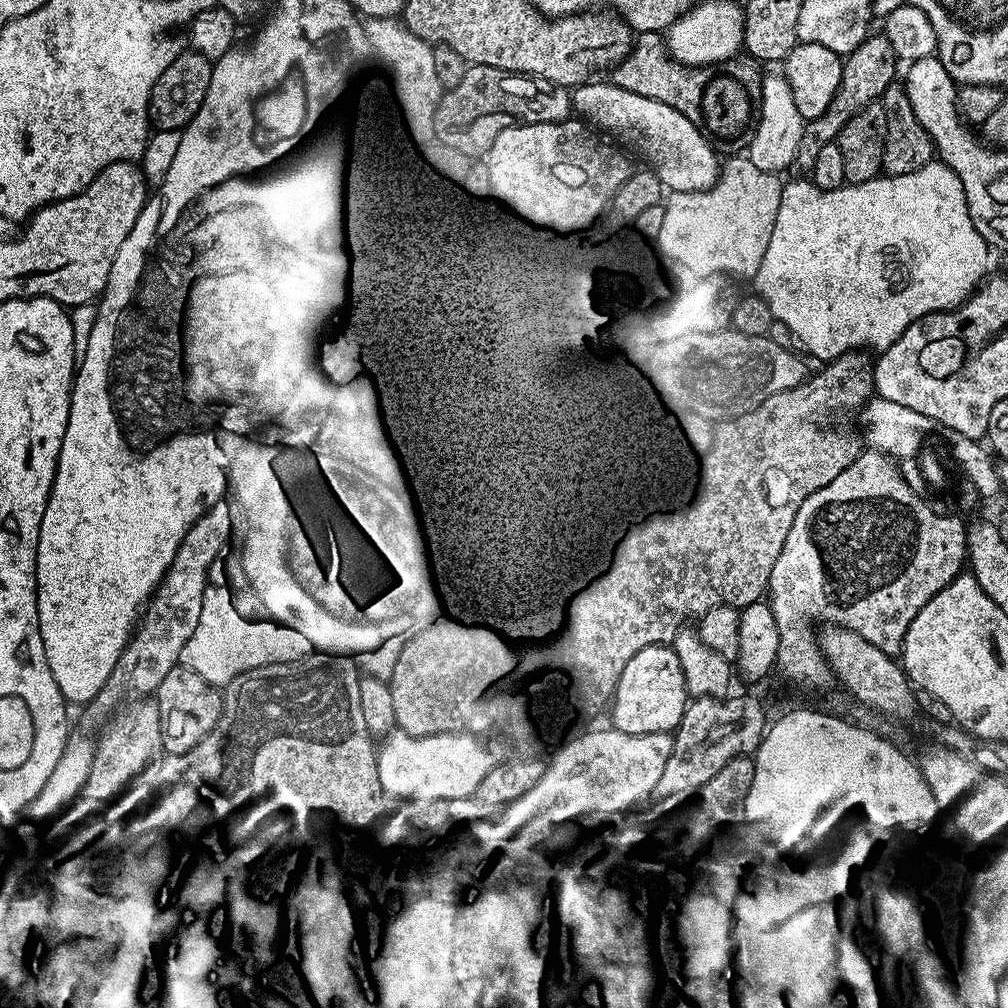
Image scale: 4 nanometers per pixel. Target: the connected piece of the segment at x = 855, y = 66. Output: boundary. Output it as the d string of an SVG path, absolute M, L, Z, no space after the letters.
M883 34L869 35L868 39L860 43L859 48L848 53L844 60L842 82L840 89L836 92L836 97L822 114L818 114L818 118L805 123L795 163L797 169L801 168L804 171L801 173L811 173L814 158L818 158L822 146L837 143L842 126L846 126L846 122L850 122L850 118L854 118L854 114L858 114L866 106L877 103L887 93L888 87L897 79L896 66L898 66L898 59L894 48L890 46L890 42Z

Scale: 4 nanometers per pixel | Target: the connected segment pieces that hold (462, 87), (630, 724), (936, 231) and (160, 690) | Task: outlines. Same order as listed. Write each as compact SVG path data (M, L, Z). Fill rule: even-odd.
M474 64L466 70L466 78L462 78L458 86L445 91L436 115L437 121L444 122L448 112L453 112L456 120L449 122L446 140L459 150L484 154L502 130L517 124L561 124L573 115L574 109L572 93L563 84L541 80L539 76Z
M655 644L644 648L622 670L622 678L616 687L610 713L617 732L626 734L675 733L684 711L688 709L690 697L684 671L675 647Z
M932 159L929 164L922 166L922 170L914 170L914 174L898 174L897 176L885 176L883 174L873 178L870 182L861 184L845 183L842 188L835 188L824 192L813 184L811 179L792 180L783 185L781 190L781 205L778 206L777 218L774 222L774 230L771 231L769 245L762 258L761 266L755 274L755 291L770 306L772 319L784 322L791 328L797 341L812 356L817 356L820 362L836 360L847 352L857 350L883 350L894 346L894 342L914 322L922 317L929 316L932 312L950 312L963 304L982 281L989 275L988 252L990 246L982 238L970 218L970 210L966 202L966 194L958 174L950 170L939 159Z
M178 666L162 678L162 682L156 687L154 703L158 706L158 718L162 722L162 746L169 757L181 756L183 752L190 751L206 734L214 730L218 718L222 714L222 696L213 685L206 682L206 678L199 676L194 670Z

